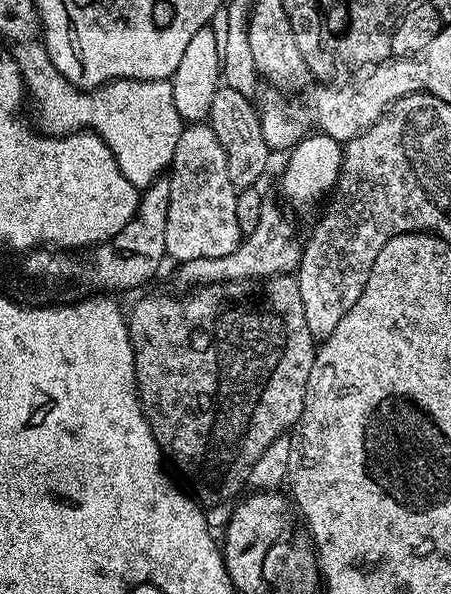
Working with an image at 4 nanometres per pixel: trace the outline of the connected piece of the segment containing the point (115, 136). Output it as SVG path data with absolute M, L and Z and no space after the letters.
M42 43L25 46L26 58L20 68L26 92L38 104L37 128L47 135L63 137L66 133L89 131L104 139L112 151L124 179L144 191L156 178L169 170L176 155L176 143L184 122L173 98L173 87L164 81L108 81L97 89L79 89L68 83L50 58L50 50Z

